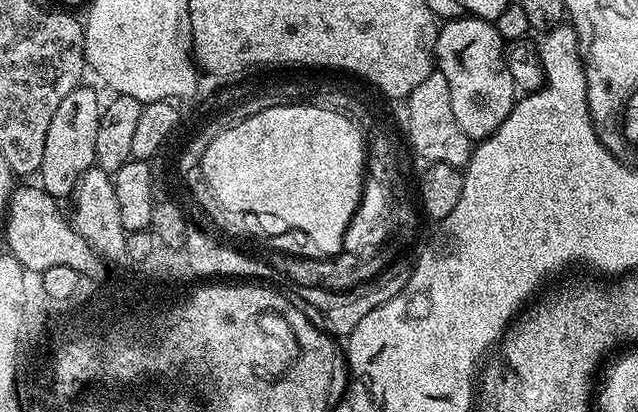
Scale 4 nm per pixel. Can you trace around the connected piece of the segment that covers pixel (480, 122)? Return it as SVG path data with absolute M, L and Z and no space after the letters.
M461 16L447 19L436 31L435 65L446 76L446 84L450 84L450 104L454 107L454 120L458 120L458 128L466 132L473 140L489 138L497 128L510 116L518 101L518 91L510 76L510 68L506 68L506 43L496 31L495 25L486 18Z

